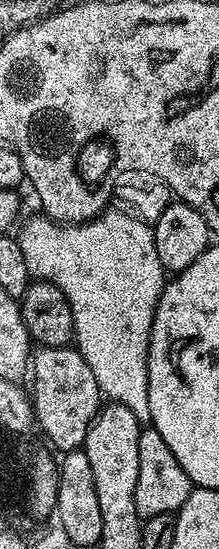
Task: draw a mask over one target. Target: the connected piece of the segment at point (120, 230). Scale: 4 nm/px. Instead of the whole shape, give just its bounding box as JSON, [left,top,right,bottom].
[17,210,165,422]

